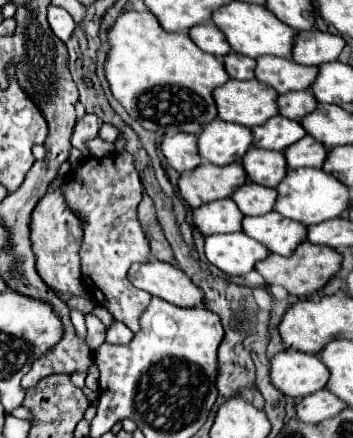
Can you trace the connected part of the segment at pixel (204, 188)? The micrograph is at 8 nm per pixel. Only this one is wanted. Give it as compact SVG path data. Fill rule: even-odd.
M201 163L189 173L179 177L177 189L183 201L193 209L203 203L211 203L217 199L231 197L235 187L247 181L245 169L239 163L231 163L227 167L215 167L211 163Z

